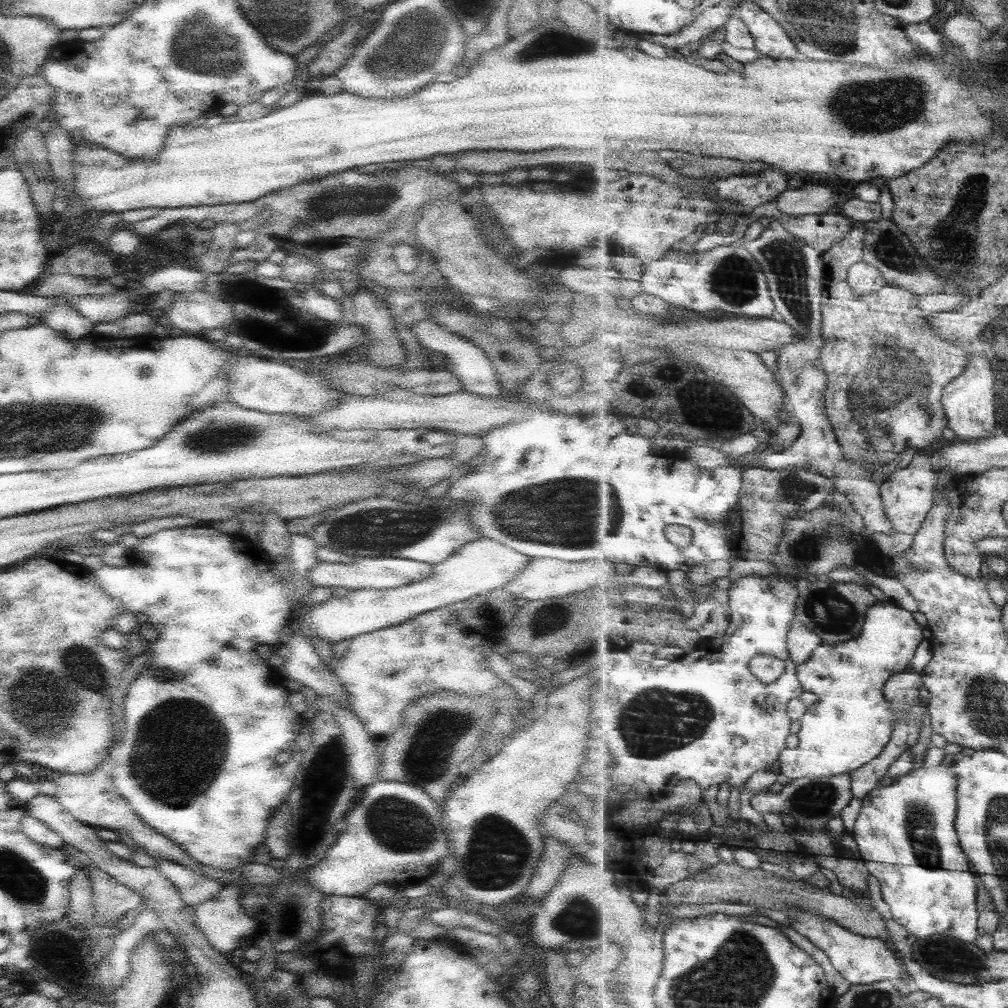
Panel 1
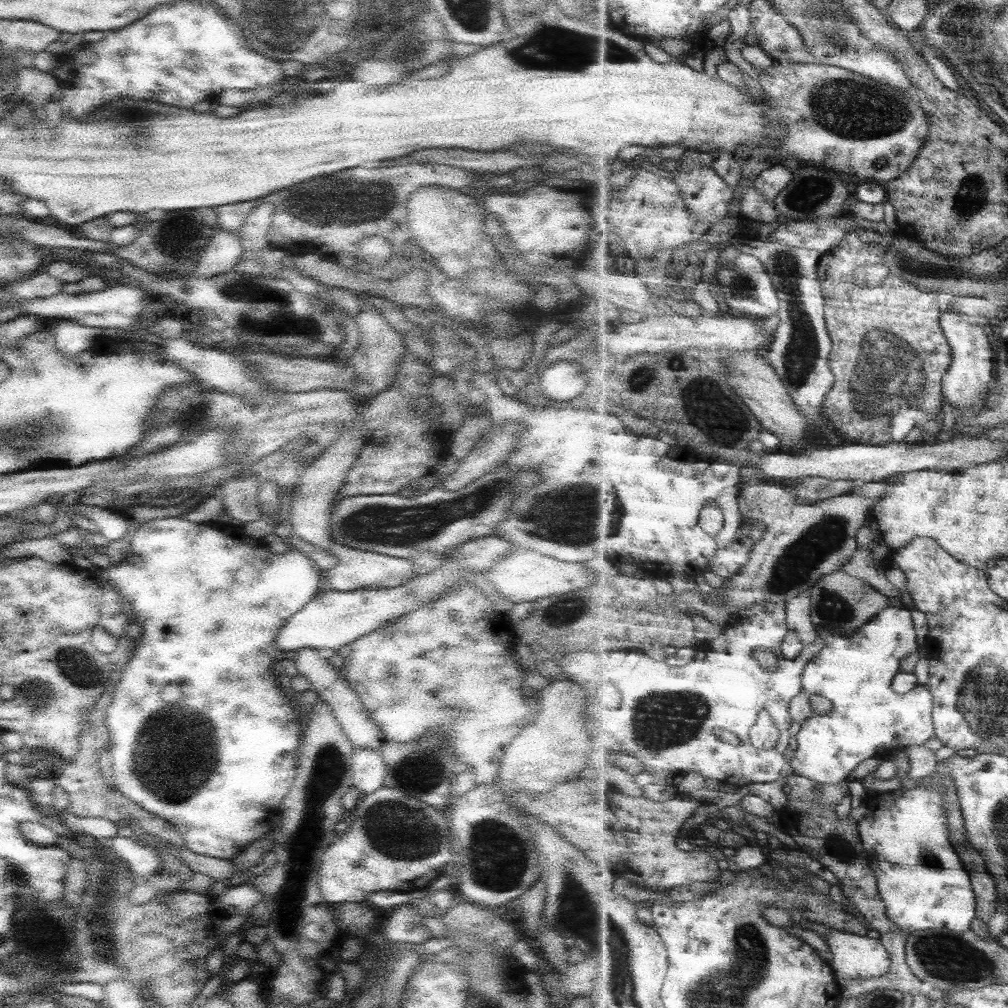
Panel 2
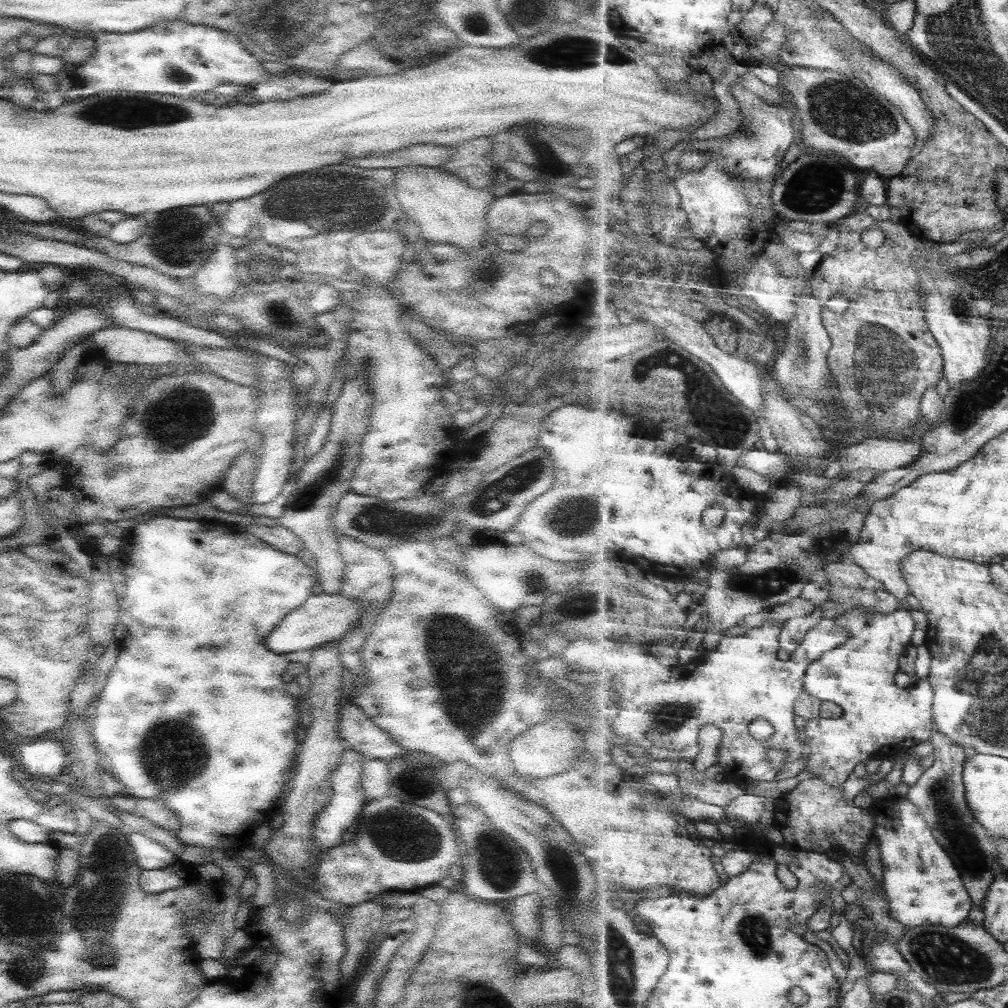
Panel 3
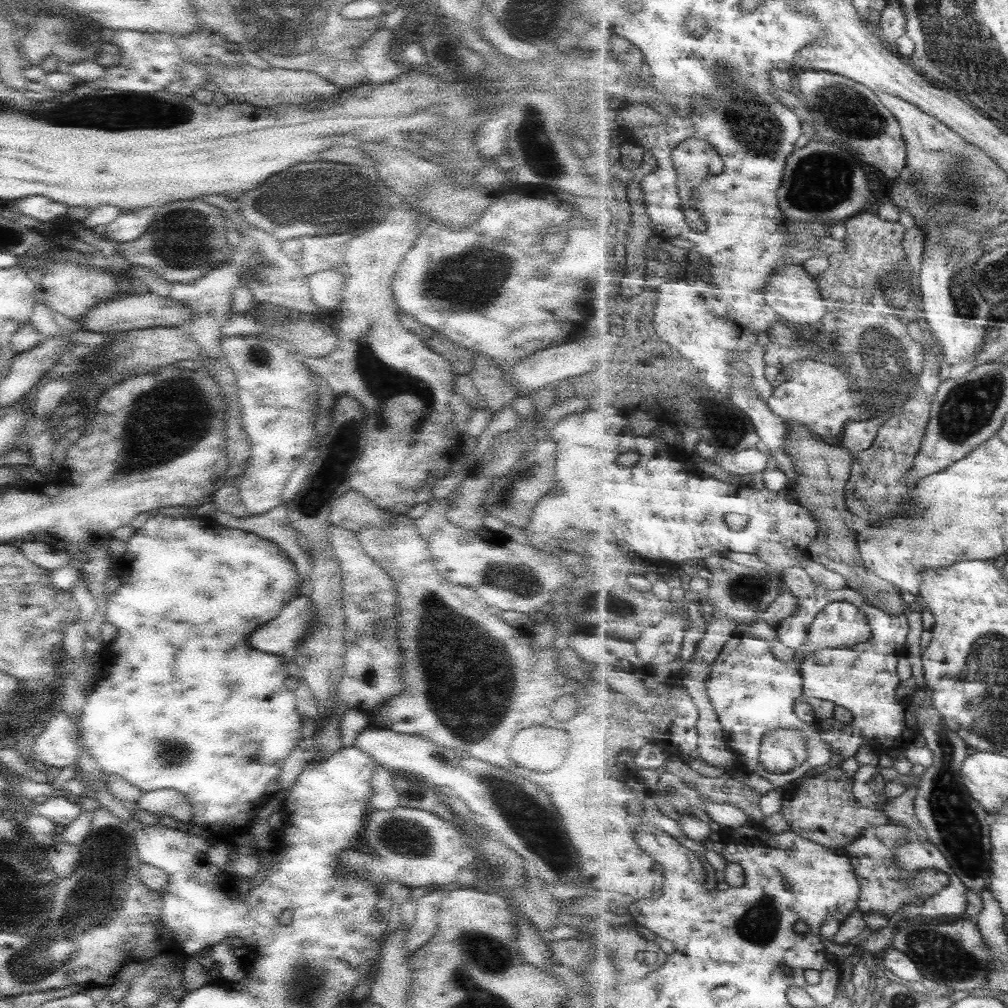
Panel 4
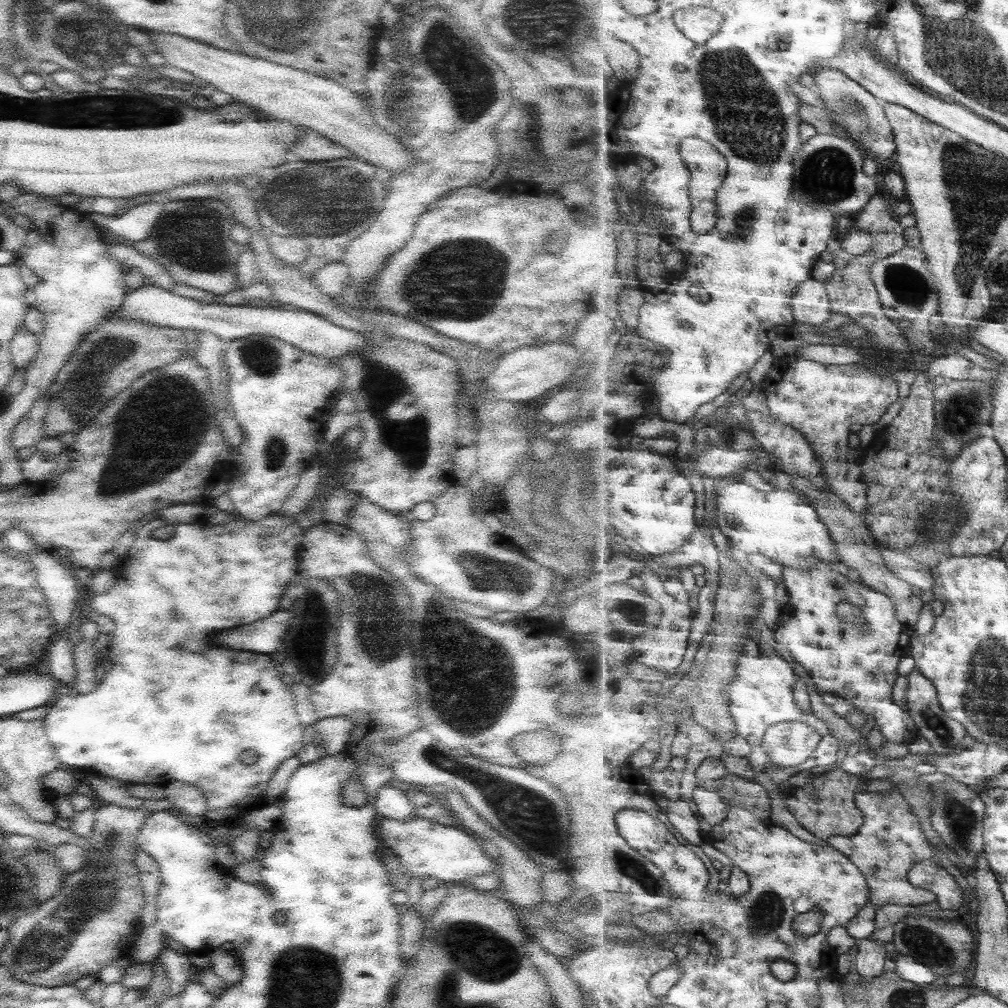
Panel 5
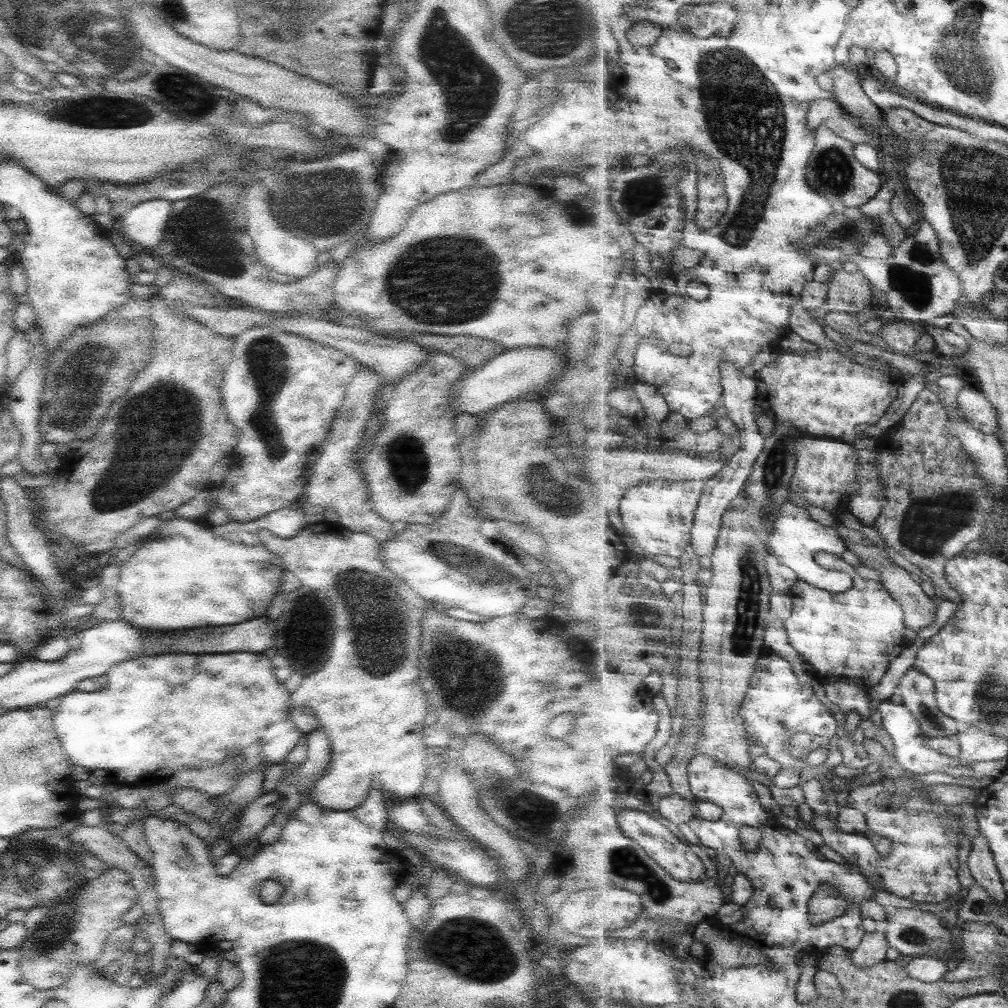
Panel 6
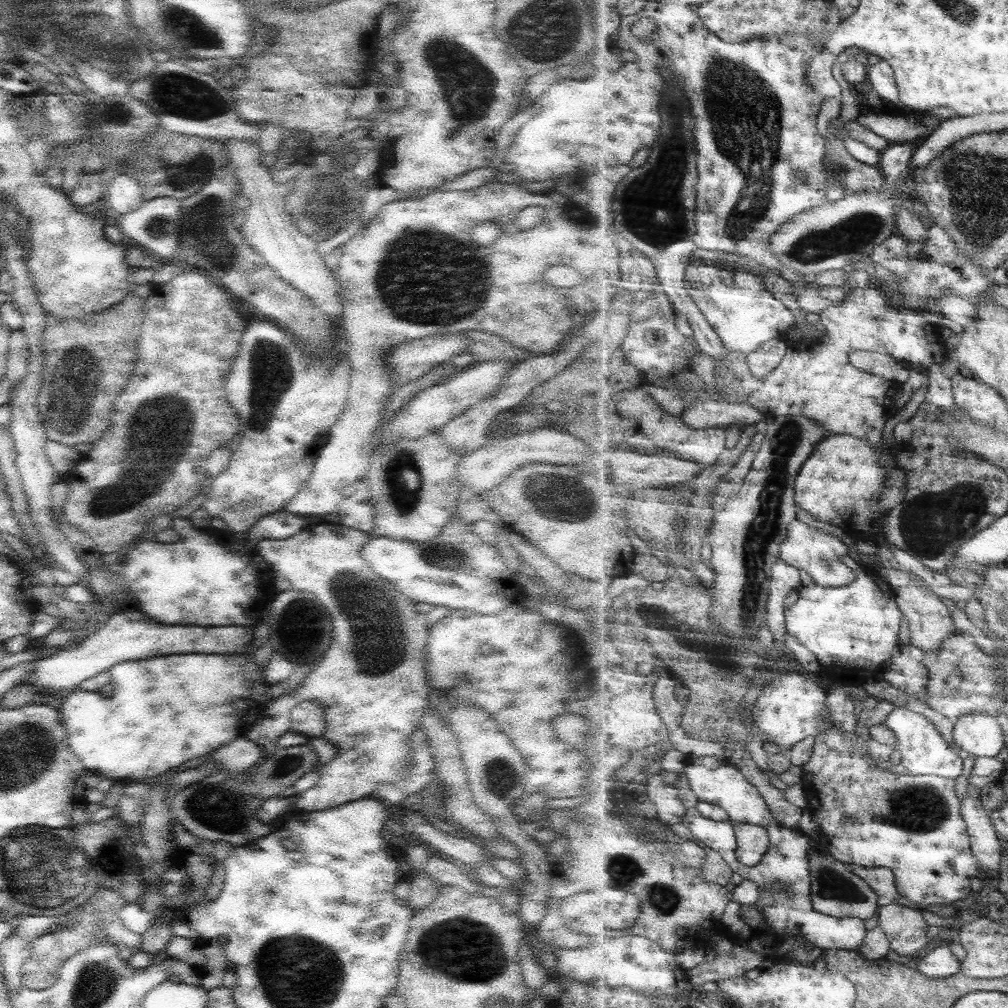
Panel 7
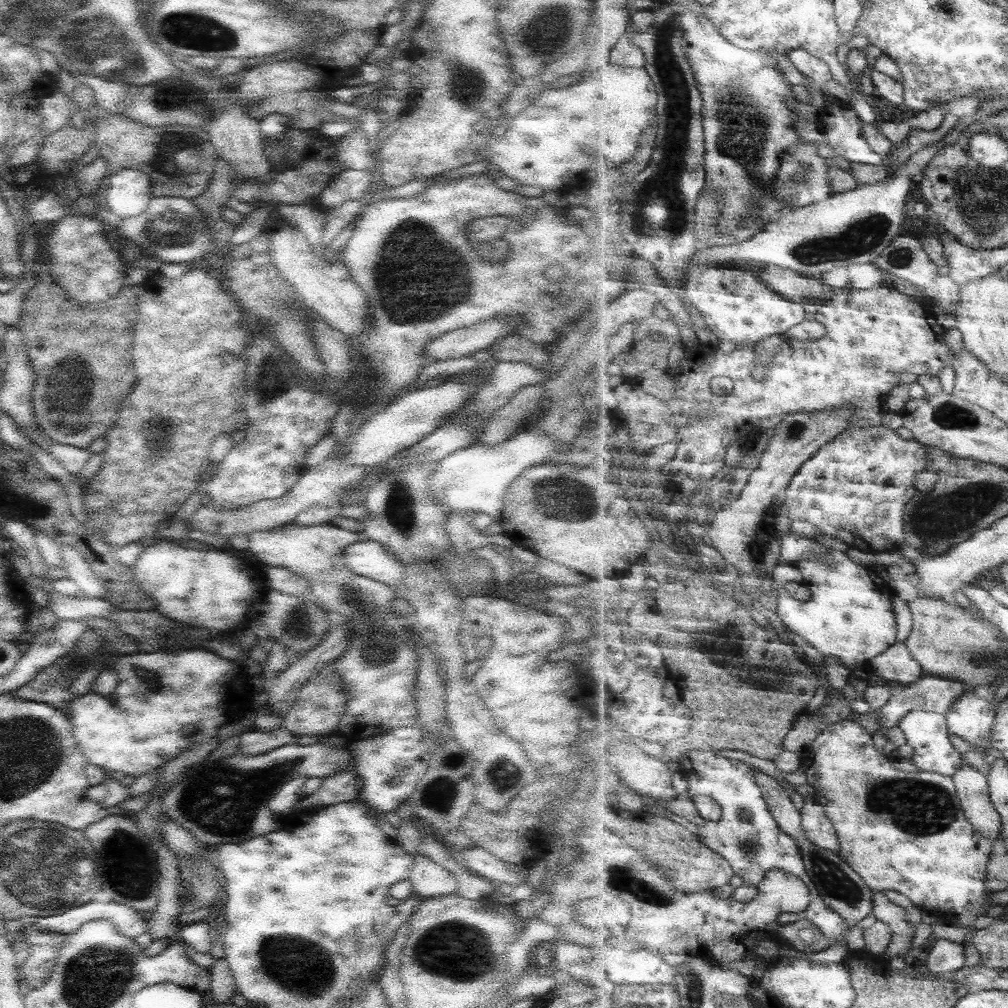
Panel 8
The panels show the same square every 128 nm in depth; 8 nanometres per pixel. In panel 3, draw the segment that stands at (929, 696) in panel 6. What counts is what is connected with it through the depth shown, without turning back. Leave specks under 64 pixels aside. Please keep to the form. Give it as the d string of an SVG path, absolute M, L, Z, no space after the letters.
M933 730L929 739L935 756L933 764L926 768L923 776L908 788L905 796L911 804L915 804L921 816L929 822L935 840L949 852L957 870L963 876L963 884L969 891L974 906L982 909L986 896L990 892L998 872L996 846L991 839L991 833L977 821L973 809L969 807L964 785L964 764L967 754L960 744L949 740L944 734Z

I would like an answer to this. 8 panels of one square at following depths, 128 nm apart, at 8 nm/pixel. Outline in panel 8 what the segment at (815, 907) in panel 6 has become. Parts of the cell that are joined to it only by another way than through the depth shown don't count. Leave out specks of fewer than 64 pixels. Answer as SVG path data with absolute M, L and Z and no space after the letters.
M757 769L754 770L754 775L757 778L758 785L762 787L762 793L766 797L771 814L775 816L779 829L793 838L797 842L797 846L801 848L807 873L813 879L822 899L828 903L831 910L840 914L851 925L857 925L860 920L867 918L874 909L875 891L861 879L861 876L855 870L851 869L851 866L847 864L843 857L826 848L823 849L807 839L807 833L803 829L801 810L793 803L791 793L786 791L775 777L768 776Z

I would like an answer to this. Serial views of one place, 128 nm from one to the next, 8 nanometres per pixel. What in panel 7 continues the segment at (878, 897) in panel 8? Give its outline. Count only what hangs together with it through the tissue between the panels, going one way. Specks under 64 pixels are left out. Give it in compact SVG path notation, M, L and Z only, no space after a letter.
M891 902L880 906L877 917L889 938L891 950L901 957L911 956L929 946L931 936L928 933L926 936L928 925L921 910Z

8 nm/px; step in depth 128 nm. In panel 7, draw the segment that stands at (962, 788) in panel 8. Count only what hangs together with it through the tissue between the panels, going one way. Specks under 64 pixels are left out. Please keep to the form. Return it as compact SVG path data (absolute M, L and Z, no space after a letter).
M967 785L967 793L962 800L962 814L971 838L971 847L978 859L979 870L997 879L1000 877L1004 858L1003 847L999 843L991 814L983 807L979 790Z

